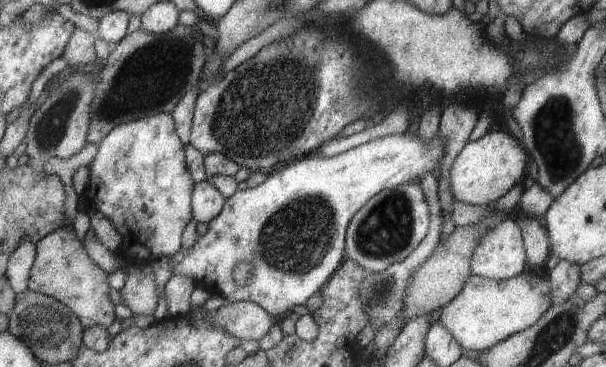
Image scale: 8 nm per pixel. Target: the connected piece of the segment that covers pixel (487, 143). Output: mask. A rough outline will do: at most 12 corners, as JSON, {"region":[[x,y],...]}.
{"region":[[490,130],[452,164],[458,202],[492,205],[527,177],[515,136]]}

